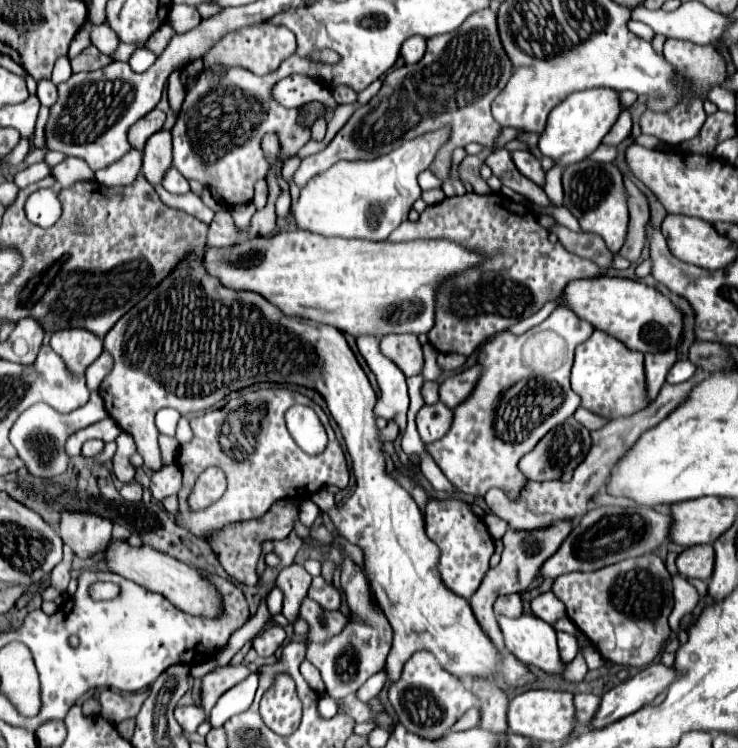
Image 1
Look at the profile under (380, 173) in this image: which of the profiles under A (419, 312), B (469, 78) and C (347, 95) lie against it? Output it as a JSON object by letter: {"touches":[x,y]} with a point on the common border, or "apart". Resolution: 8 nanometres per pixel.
{"A":{"touches":[340,237]},"B":{"touches":[387,152]},"C":"apart"}

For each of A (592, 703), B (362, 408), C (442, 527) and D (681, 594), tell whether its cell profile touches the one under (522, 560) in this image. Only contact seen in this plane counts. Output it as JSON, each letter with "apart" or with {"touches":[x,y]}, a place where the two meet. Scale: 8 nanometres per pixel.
{"A":"apart","B":{"touches":[485,632]},"C":{"touches":[479,584]},"D":"apart"}

